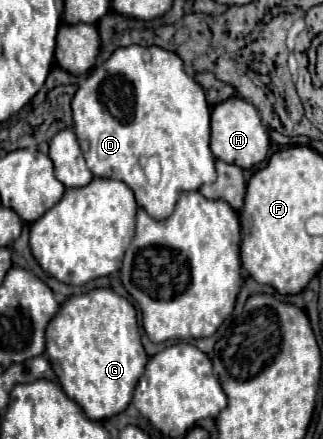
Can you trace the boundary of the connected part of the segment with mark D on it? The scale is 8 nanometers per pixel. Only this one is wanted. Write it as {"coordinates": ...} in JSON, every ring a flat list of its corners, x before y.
{"coordinates":[[127,46,127,48,117,48,109,60,105,60,101,66,97,66,89,78,79,86,75,98,73,98,73,130,79,138,79,144,81,144,81,150,85,154,85,160,87,160,87,166,89,170,99,176,99,178,111,178,111,180,121,180,125,182,133,194,135,194,135,200,137,204,149,214,153,216,155,220,165,220,167,216,171,216,173,208,175,208,175,198,181,194,181,192,195,192,199,190,203,184,211,184,217,174,215,174,215,156,211,154,209,150,209,106,207,106,207,100,205,100,205,94,201,90,201,86,185,72,183,68,183,60,173,54,173,52,167,52,159,46,149,46,149,48,143,48,143,46]]}

